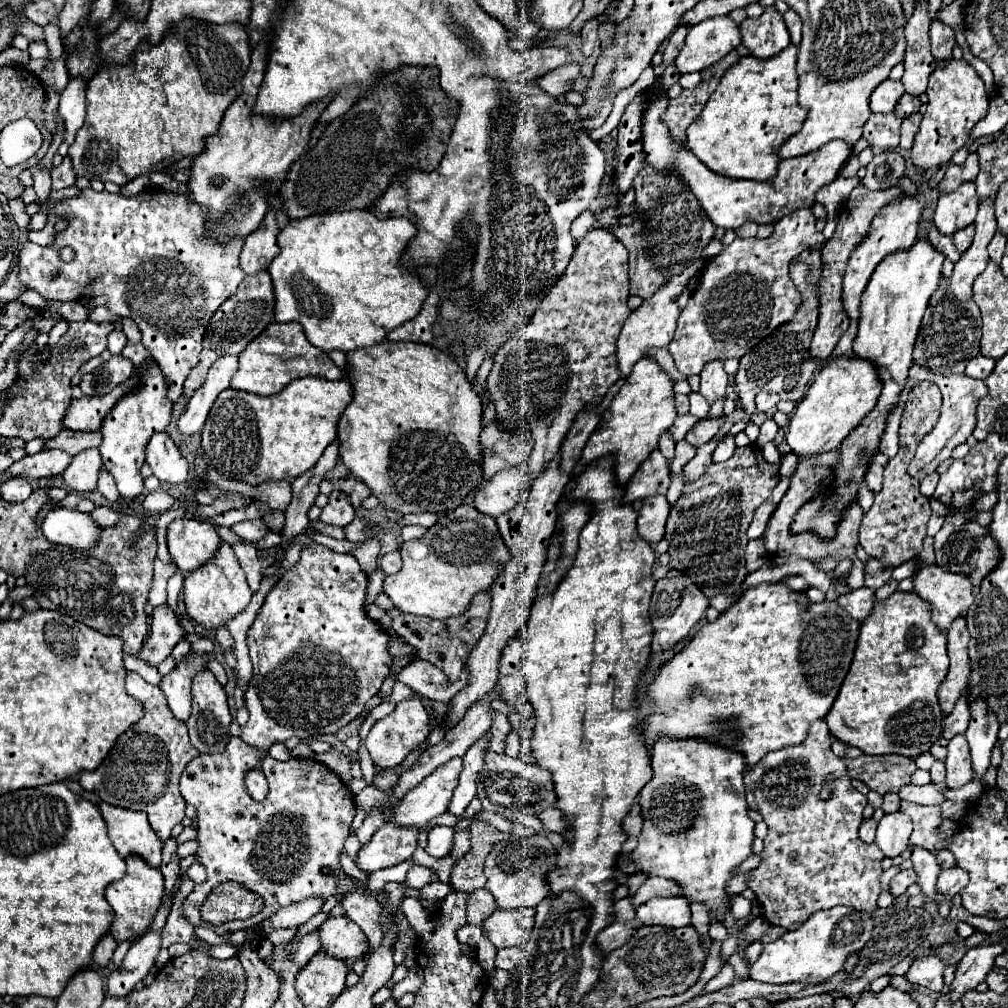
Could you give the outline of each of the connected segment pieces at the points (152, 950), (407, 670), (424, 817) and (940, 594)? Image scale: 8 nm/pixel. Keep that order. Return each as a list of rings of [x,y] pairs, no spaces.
[[[148,931],[130,947],[124,957],[124,963],[108,977],[108,995],[124,997],[136,983],[140,983],[148,971],[154,967],[154,961],[162,949],[162,931]]]
[[[416,659],[412,661],[412,665],[404,667],[402,671],[398,671],[396,679],[406,683],[414,693],[426,695],[428,699],[434,701],[450,701],[464,685],[466,685],[466,671],[462,673],[458,683],[446,683],[446,675],[442,675],[442,671],[438,671],[438,667]]]
[[[454,757],[442,767],[438,767],[418,787],[406,793],[406,797],[394,807],[394,815],[390,821],[398,825],[424,829],[430,819],[446,811],[452,791],[458,785],[460,773],[462,773],[462,757]]]
[[[936,565],[922,567],[914,577],[914,585],[916,585],[916,593],[922,599],[928,599],[928,603],[932,603],[932,619],[944,633],[950,629],[956,617],[966,617],[970,605],[974,603],[974,585],[970,583],[970,579],[966,579],[966,575],[944,571],[942,567]]]

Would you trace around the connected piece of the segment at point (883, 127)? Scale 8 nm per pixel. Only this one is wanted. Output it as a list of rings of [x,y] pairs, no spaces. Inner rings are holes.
[[[872,113],[868,123],[864,125],[864,139],[868,139],[874,147],[880,149],[896,149],[900,141],[900,125],[902,119],[894,113]]]

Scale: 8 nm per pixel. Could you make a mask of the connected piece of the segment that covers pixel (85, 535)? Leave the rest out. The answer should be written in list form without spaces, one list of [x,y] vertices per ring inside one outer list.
[[[64,507],[52,509],[42,523],[42,531],[46,539],[50,539],[50,543],[66,545],[70,549],[80,551],[88,551],[98,545],[100,541],[98,527],[100,525],[92,519],[92,515]]]

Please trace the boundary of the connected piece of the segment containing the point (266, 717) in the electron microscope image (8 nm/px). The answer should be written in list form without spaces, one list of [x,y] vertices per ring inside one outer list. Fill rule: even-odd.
[[[310,543],[298,565],[294,565],[268,593],[262,609],[246,633],[250,661],[254,665],[252,679],[246,689],[246,707],[250,719],[242,727],[242,739],[258,751],[268,751],[274,743],[290,737],[320,737],[336,733],[356,719],[370,697],[374,697],[382,681],[390,675],[392,657],[388,653],[390,637],[364,611],[368,577],[350,553],[332,553],[328,547]]]

